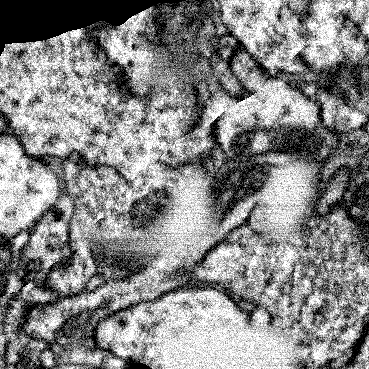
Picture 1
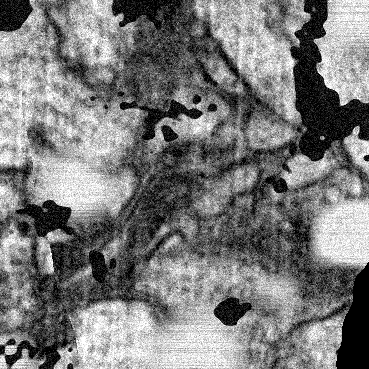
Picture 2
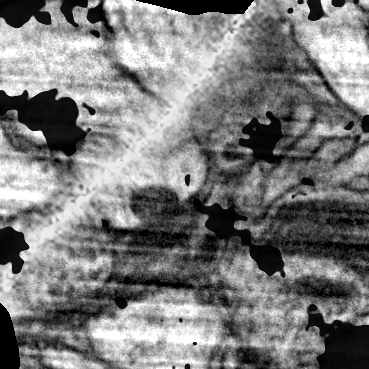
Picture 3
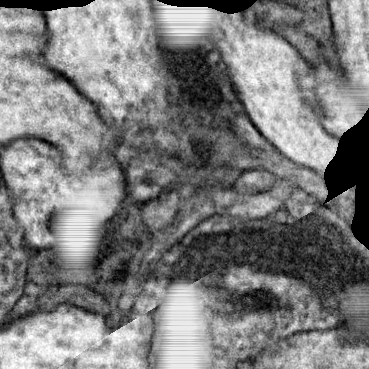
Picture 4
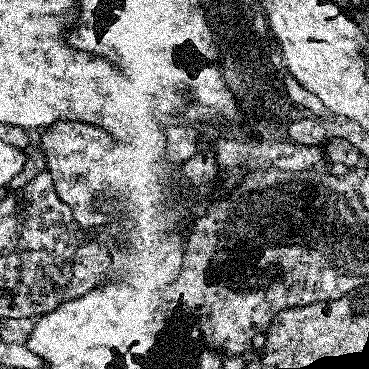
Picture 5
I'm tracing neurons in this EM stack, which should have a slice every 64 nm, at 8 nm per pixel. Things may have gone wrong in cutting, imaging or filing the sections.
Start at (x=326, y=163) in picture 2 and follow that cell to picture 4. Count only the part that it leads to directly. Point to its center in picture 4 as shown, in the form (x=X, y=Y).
(x=228, y=203)

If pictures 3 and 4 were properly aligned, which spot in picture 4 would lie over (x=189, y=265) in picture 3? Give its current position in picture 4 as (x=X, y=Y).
(x=100, y=288)

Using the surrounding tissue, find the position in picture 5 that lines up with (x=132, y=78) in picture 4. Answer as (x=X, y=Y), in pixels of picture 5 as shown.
(x=168, y=37)

